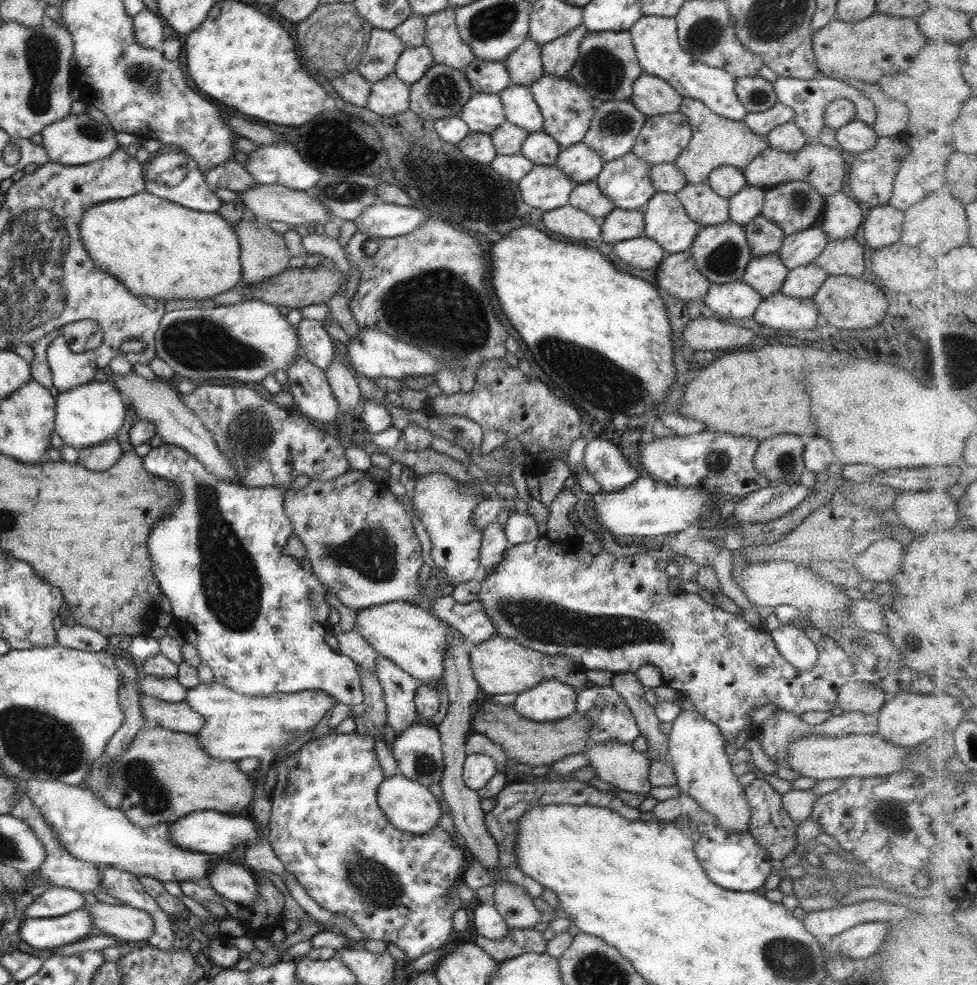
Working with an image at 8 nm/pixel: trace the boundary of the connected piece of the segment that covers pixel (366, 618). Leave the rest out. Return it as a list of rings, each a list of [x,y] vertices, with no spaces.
[[[405,601],[361,608],[361,612],[356,613],[351,631],[363,636],[365,642],[379,655],[396,664],[417,683],[433,685],[436,680],[442,678],[447,630],[442,622],[425,608]]]

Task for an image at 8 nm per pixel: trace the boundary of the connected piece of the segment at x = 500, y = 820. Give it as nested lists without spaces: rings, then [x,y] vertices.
[[[545,775],[538,777],[538,781],[535,783],[527,783],[521,780],[507,782],[498,794],[495,795],[495,805],[493,808],[486,812],[483,817],[486,831],[491,838],[493,838],[493,841],[495,841],[497,851],[499,852],[497,872],[495,872],[497,880],[499,878],[501,881],[513,883],[513,885],[521,887],[521,889],[527,893],[527,896],[531,896],[531,899],[539,897],[539,894],[541,894],[544,889],[536,881],[529,879],[529,877],[523,875],[523,873],[517,869],[517,860],[513,857],[513,844],[515,844],[515,838],[517,838],[517,819],[528,808],[548,804],[598,806],[608,808],[630,821],[638,820],[637,818],[640,814],[638,809],[623,804],[623,802],[619,800],[619,797],[612,791],[599,791],[593,788],[593,786],[589,786],[587,782],[580,782],[573,778],[567,781],[547,781],[544,777]]]

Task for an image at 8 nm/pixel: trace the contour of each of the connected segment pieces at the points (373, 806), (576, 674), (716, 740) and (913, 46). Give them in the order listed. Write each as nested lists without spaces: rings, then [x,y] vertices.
[[[330,728],[328,734],[312,740],[309,739],[298,750],[287,753],[283,760],[274,760],[271,765],[275,770],[275,784],[270,793],[271,810],[268,822],[269,832],[267,832],[266,840],[275,857],[280,860],[283,869],[297,880],[297,884],[303,888],[309,898],[319,907],[351,921],[362,932],[364,941],[382,940],[387,943],[391,942],[391,944],[395,944],[397,948],[404,951],[409,960],[415,960],[415,958],[419,958],[419,956],[423,956],[431,950],[438,950],[451,934],[452,915],[457,910],[462,909],[458,895],[447,898],[447,893],[451,891],[457,879],[459,879],[457,872],[463,868],[463,863],[468,861],[468,855],[465,851],[457,849],[455,842],[451,841],[450,836],[438,825],[427,831],[425,836],[413,836],[411,833],[401,832],[393,828],[393,825],[383,816],[376,803],[376,788],[385,777],[383,777],[377,757],[375,757],[373,739],[367,733],[357,735],[354,730],[350,733],[338,734],[335,733],[335,728]]]
[[[495,635],[477,646],[470,648],[470,667],[479,688],[486,694],[516,694],[522,693],[543,680],[559,680],[575,690],[590,685],[586,675],[587,670],[580,664],[563,656],[541,654],[530,648],[525,648],[513,640]]]
[[[681,710],[671,722],[666,754],[676,776],[681,794],[690,796],[705,812],[714,818],[714,826],[726,832],[748,832],[750,817],[744,788],[731,771],[730,756],[723,747],[724,738],[719,729],[704,715]]]
[[[873,14],[857,23],[845,23],[834,18],[812,33],[811,42],[816,67],[825,77],[876,84],[880,76],[894,75],[909,68],[927,40],[919,32],[915,20]]]

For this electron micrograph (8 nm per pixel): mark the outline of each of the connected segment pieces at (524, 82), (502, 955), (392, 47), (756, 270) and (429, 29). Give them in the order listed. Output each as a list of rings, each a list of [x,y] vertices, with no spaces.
[[[527,38],[502,60],[510,84],[529,87],[544,74],[540,61],[540,45]]]
[[[508,927],[508,933],[497,940],[489,940],[476,935],[474,943],[497,962],[509,960],[526,952],[541,954],[546,945],[539,931],[533,928],[513,927]]]
[[[371,29],[365,52],[356,71],[369,83],[394,74],[397,57],[406,49],[392,31]]]
[[[778,253],[752,257],[746,264],[741,282],[748,284],[762,299],[780,292],[788,270]]]
[[[455,8],[435,12],[425,16],[424,45],[429,49],[434,64],[442,64],[455,70],[463,70],[473,59],[473,53],[469,45],[459,38],[455,25]]]

